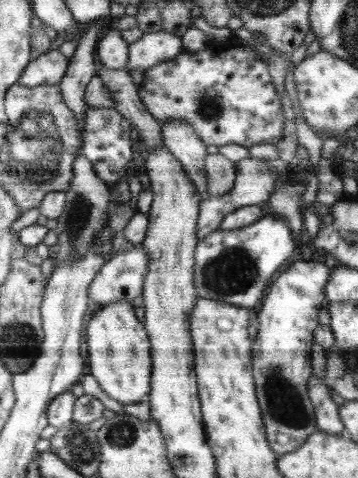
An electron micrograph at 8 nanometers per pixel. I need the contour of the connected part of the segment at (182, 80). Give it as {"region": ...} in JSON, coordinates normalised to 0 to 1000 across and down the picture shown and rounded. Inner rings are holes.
{"region":[[[659,73],[628,86],[587,86],[564,107],[511,107],[408,144],[383,192],[402,226],[450,259],[469,251],[525,251],[575,305],[656,301],[701,310],[729,299],[771,303],[791,287],[793,236],[765,176],[754,169],[749,136],[709,94],[676,90]]]}

